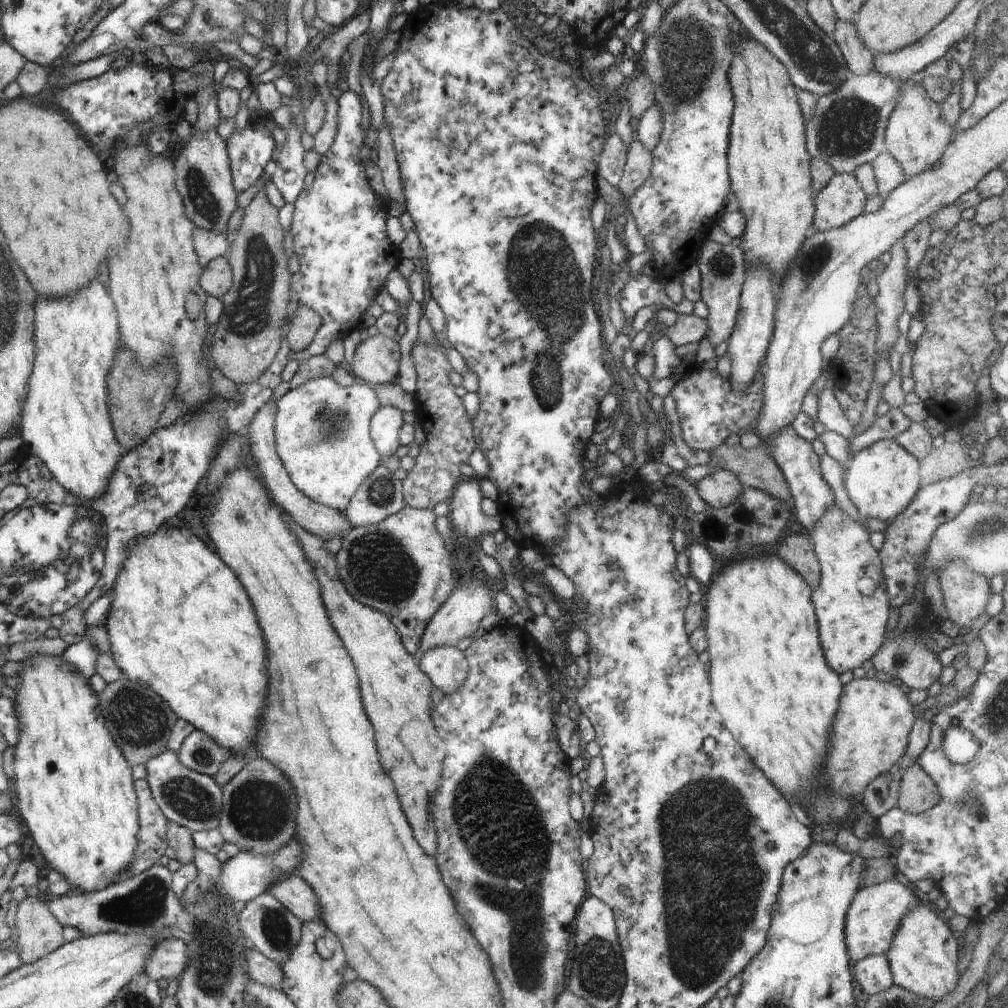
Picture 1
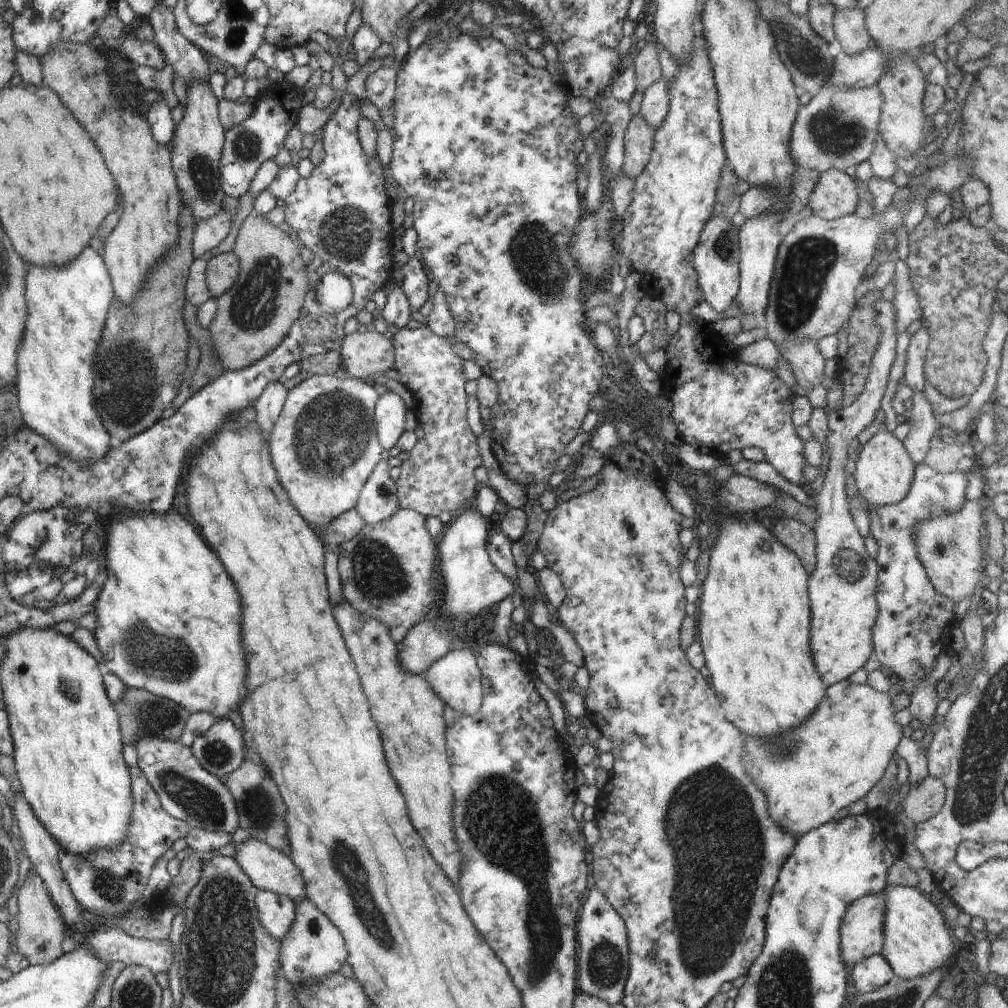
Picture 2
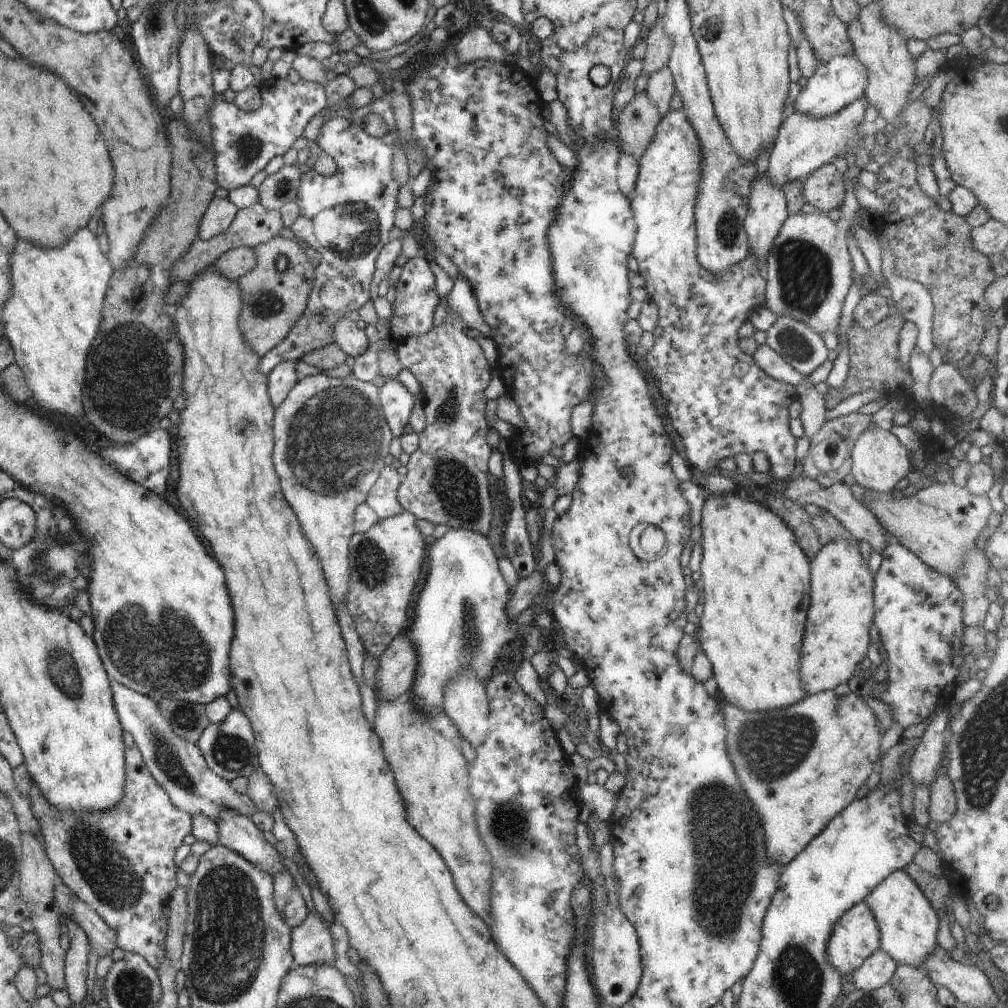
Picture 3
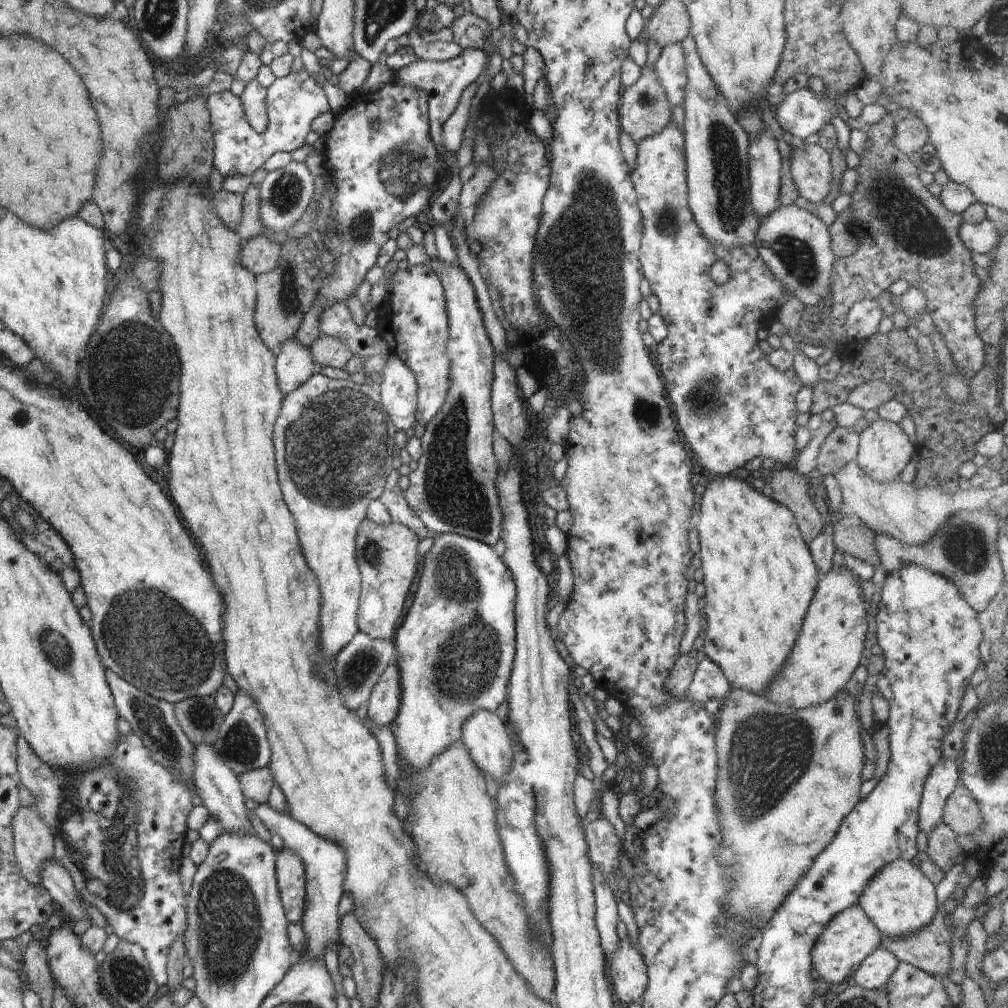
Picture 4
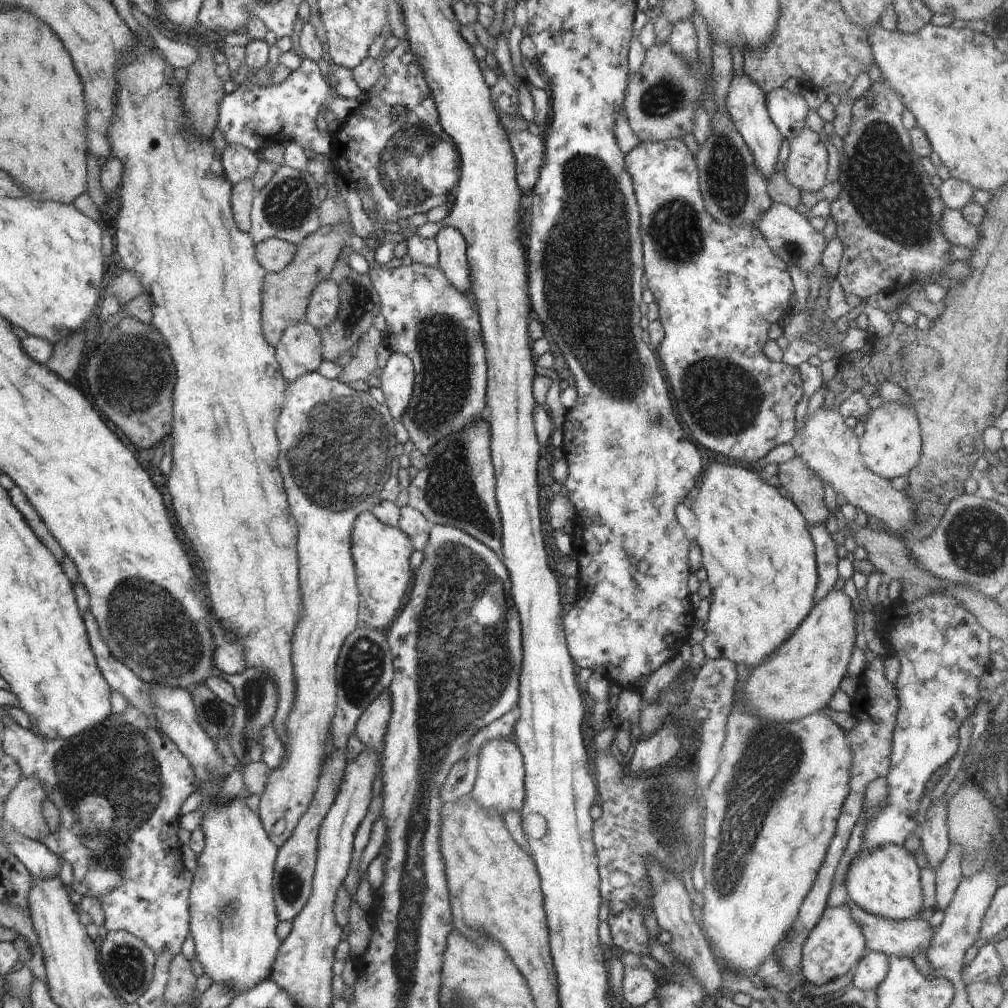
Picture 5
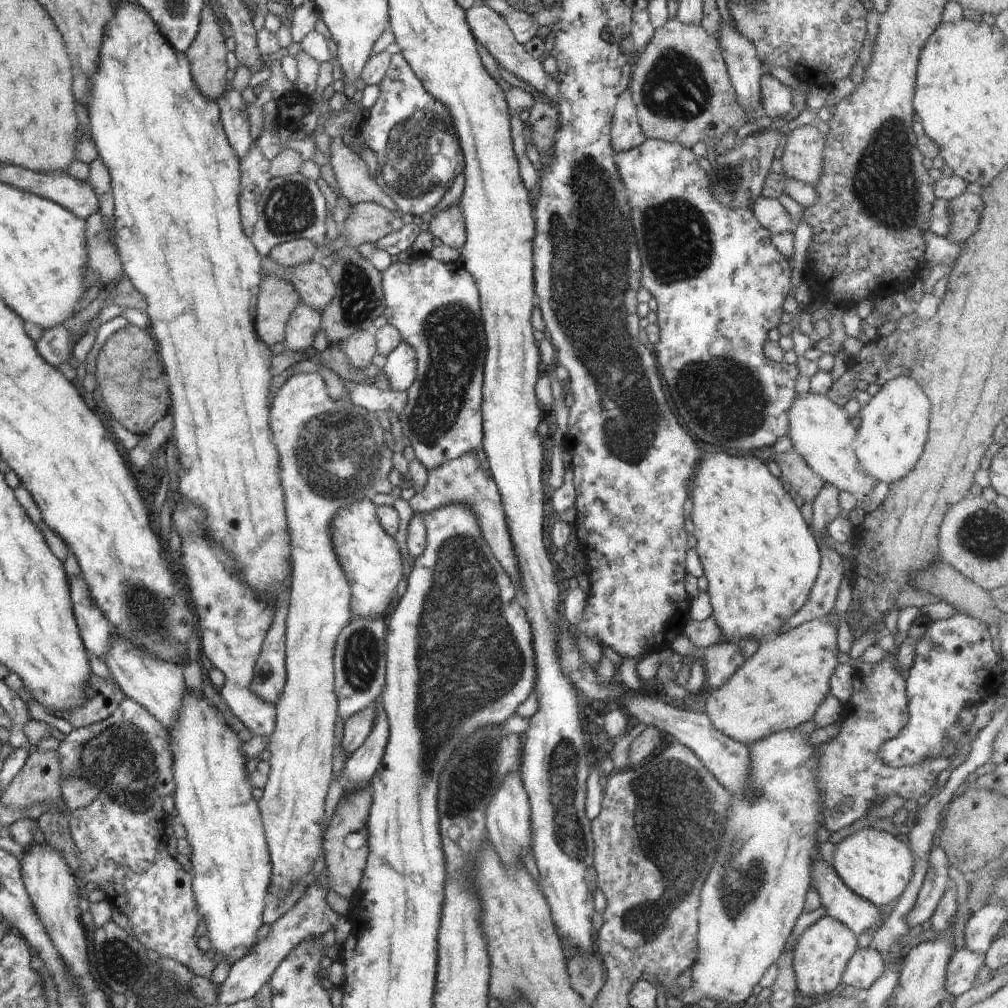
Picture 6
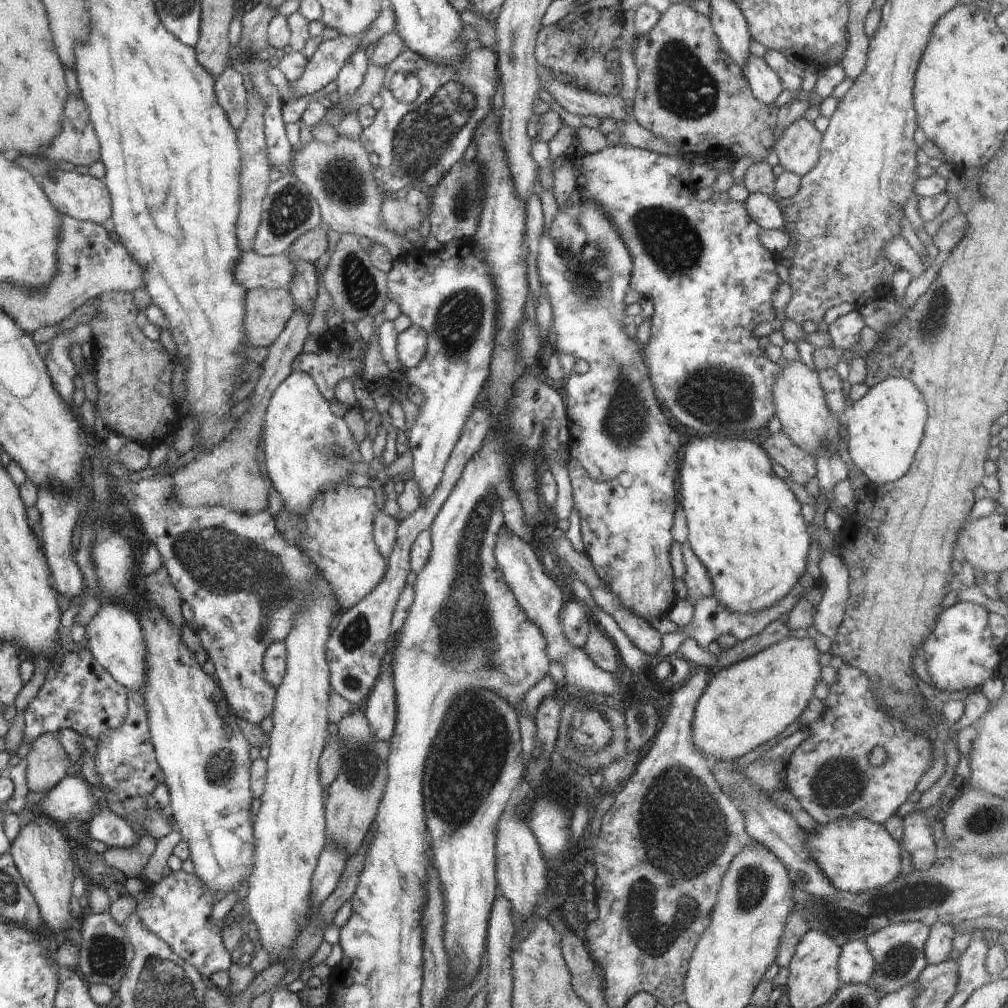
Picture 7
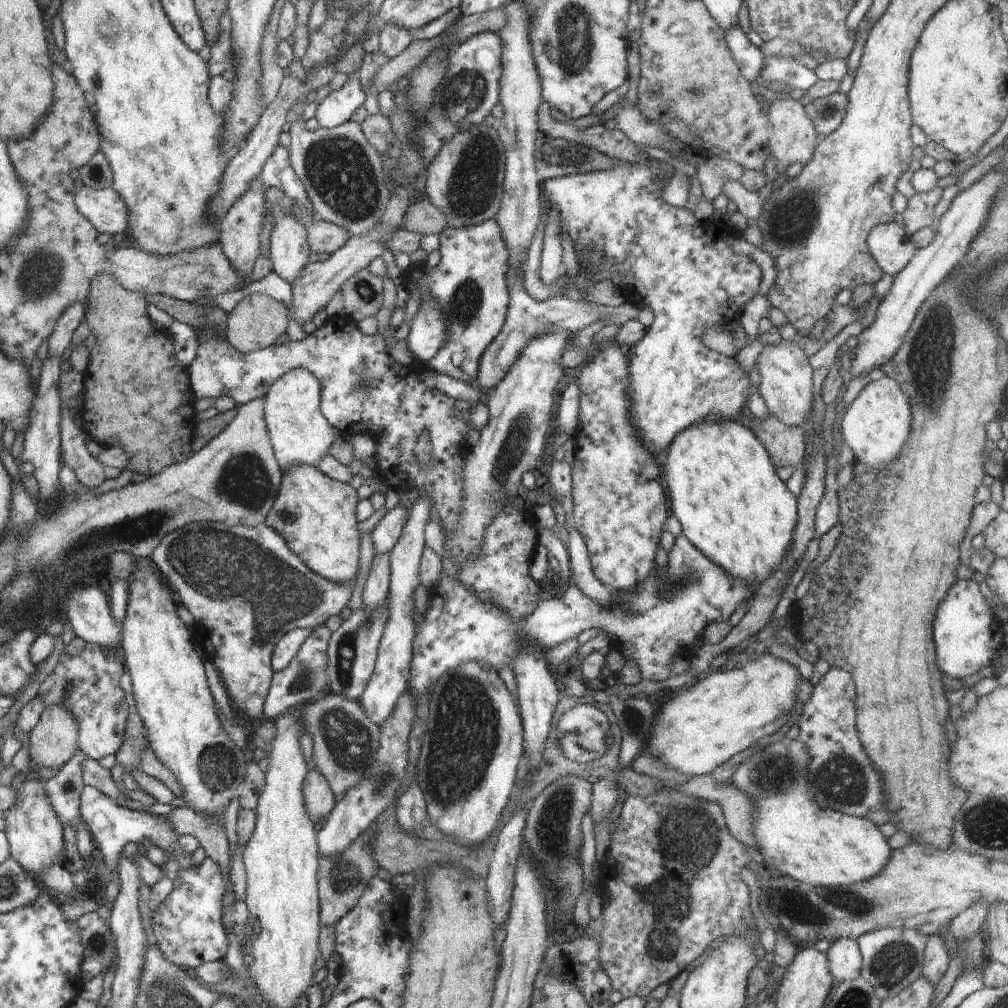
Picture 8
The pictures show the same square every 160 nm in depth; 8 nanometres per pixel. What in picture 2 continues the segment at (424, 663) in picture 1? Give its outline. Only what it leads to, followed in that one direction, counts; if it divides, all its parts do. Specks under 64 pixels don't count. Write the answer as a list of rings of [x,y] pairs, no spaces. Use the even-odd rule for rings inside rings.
[[[467,646],[452,648],[442,658],[433,662],[423,677],[444,704],[448,704],[459,716],[471,717],[480,710],[483,701],[480,667],[474,653]]]

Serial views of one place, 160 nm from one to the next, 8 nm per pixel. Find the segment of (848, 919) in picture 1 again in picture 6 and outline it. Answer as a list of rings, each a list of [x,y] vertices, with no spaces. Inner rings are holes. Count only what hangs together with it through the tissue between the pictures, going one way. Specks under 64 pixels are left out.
[[[829,915],[808,926],[794,950],[794,976],[800,994],[805,997],[830,994],[842,980],[842,974],[857,950],[855,933]]]

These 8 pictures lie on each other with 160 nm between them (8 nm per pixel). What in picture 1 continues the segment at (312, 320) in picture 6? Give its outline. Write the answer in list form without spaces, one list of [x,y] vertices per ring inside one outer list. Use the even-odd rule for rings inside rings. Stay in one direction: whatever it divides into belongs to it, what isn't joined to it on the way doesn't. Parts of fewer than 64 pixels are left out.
[[[271,398],[268,399],[268,402],[264,404],[264,406],[261,406],[256,411],[256,414],[253,414],[250,424],[244,431],[247,432],[247,440],[250,444],[251,454],[257,462],[257,468],[263,477],[263,482],[268,488],[270,496],[273,500],[276,500],[276,503],[283,508],[284,512],[292,517],[294,522],[296,522],[300,528],[304,528],[306,532],[310,532],[310,534],[314,534],[314,536],[322,538],[322,540],[326,542],[334,538],[334,536],[343,537],[350,528],[353,528],[351,522],[345,516],[345,513],[310,500],[294,486],[294,483],[288,476],[275,447],[274,429],[276,409],[276,403]]]

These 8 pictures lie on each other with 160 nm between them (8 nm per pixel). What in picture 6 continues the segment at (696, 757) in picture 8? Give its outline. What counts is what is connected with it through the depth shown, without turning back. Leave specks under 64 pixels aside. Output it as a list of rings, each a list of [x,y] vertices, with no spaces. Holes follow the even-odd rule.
[[[836,616],[830,619],[821,617],[786,633],[779,633],[763,641],[754,657],[734,672],[728,681],[716,687],[706,698],[706,711],[710,723],[731,740],[744,745],[752,745],[770,735],[781,731],[790,731],[800,724],[810,721],[818,711],[820,704],[831,692],[830,680],[838,666],[837,627],[833,624]]]

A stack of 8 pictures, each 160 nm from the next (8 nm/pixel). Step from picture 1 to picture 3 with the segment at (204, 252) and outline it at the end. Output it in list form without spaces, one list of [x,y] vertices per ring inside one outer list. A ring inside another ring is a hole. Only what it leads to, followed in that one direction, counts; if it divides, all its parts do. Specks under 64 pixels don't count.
[[[214,196],[200,221],[198,238],[207,241],[224,232],[232,224],[238,211],[239,208],[227,198]]]

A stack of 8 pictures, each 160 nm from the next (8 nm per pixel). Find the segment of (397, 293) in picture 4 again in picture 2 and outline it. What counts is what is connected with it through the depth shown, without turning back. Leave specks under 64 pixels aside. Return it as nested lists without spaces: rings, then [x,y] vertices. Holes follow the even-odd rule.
[[[417,256],[410,257],[410,260],[401,269],[404,276],[401,287],[408,299],[411,312],[420,310],[428,300],[429,281],[422,260]]]

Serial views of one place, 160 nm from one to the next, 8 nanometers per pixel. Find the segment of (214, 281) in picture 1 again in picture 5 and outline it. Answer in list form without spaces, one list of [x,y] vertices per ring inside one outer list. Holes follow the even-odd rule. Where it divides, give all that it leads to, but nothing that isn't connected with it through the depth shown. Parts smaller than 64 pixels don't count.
[[[274,237],[255,245],[256,258],[268,273],[284,270],[293,261],[296,251],[297,245]]]

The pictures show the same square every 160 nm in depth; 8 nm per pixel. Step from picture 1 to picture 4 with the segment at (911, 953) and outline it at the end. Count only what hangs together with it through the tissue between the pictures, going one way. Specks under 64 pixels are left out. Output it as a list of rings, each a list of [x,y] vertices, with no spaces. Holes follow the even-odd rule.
[[[894,859],[880,868],[867,882],[857,905],[862,907],[882,936],[903,937],[917,933],[918,929],[930,924],[939,912],[934,887],[920,871],[919,864],[904,859]]]

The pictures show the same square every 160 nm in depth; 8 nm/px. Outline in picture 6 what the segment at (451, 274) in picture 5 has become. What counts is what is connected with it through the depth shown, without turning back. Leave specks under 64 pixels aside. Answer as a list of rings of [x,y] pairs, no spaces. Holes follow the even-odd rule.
[[[458,205],[450,206],[433,214],[432,221],[426,226],[432,235],[442,241],[442,245],[454,250],[464,247],[467,240],[467,231],[464,216]]]

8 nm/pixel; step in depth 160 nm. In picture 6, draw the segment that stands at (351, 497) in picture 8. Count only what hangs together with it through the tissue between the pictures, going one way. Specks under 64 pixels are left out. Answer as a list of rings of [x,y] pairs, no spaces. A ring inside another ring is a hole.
[[[365,497],[338,511],[329,528],[334,555],[350,586],[354,618],[382,616],[396,596],[396,587],[403,578],[403,563],[397,543],[380,527],[376,508],[370,498]]]

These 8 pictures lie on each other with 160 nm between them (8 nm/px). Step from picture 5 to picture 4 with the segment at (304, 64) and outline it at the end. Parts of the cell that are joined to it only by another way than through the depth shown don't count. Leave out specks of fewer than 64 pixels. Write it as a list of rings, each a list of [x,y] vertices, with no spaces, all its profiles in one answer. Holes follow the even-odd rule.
[[[304,67],[277,78],[267,88],[265,107],[269,123],[264,132],[259,133],[252,128],[240,97],[232,91],[208,95],[206,106],[213,130],[213,166],[224,178],[234,175],[252,176],[256,170],[265,166],[265,162],[274,153],[290,153],[302,148],[312,120],[331,110],[324,89]]]

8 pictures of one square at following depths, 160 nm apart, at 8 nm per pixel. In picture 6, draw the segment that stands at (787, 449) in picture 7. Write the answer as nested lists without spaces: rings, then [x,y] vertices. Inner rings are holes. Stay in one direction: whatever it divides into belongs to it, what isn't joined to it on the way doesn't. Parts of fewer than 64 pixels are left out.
[[[793,449],[785,454],[776,453],[774,461],[782,469],[782,479],[790,483],[805,503],[812,503],[825,486],[824,480]]]

